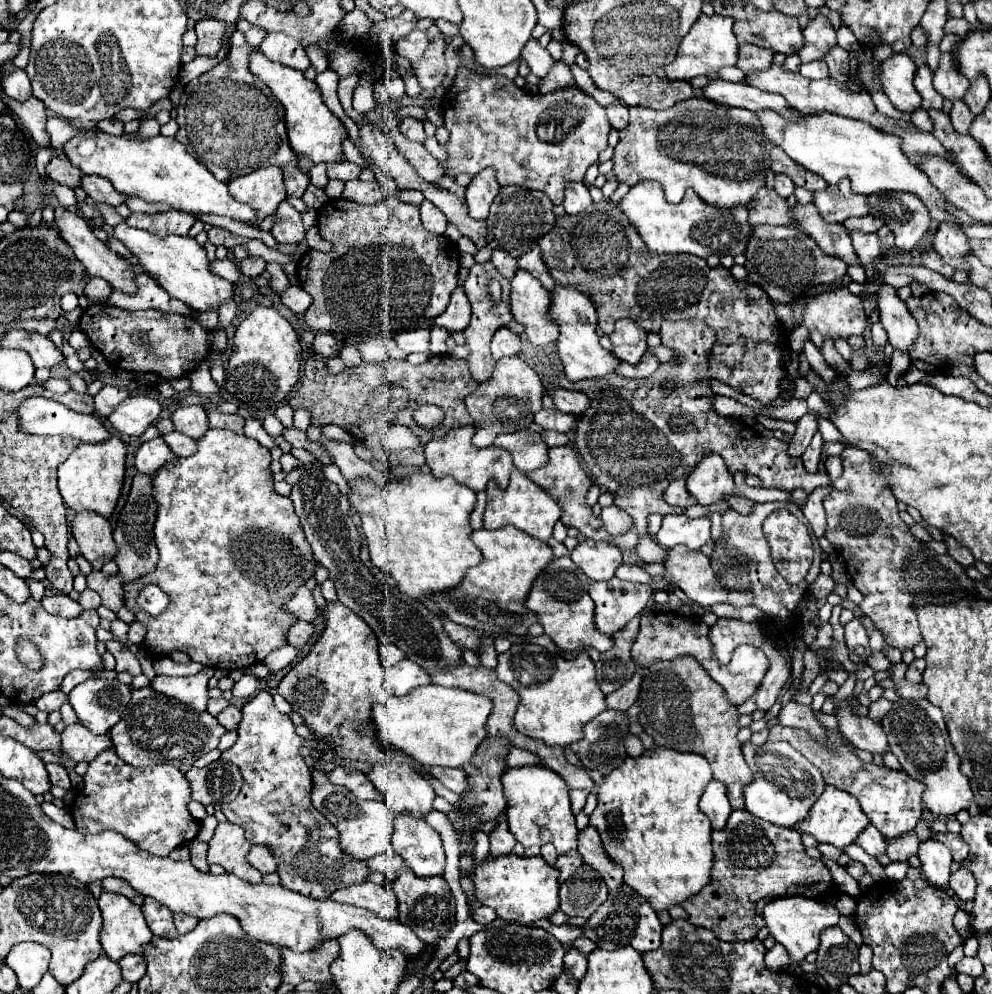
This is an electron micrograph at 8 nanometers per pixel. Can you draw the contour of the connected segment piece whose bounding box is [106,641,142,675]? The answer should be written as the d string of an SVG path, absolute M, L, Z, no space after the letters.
M108 641L106 643L106 649L114 655L116 659L116 673L130 673L130 675L140 675L142 669L140 669L140 663L136 659L136 655L130 651L130 649L124 649L118 641Z

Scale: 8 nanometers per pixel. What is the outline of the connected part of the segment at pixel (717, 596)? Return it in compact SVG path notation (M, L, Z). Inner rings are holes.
M676 545L674 549L668 549L668 557L664 565L666 565L666 579L676 587L680 587L692 601L698 601L706 609L710 609L716 603L726 603L732 607L752 605L750 589L724 589L724 585L720 585L720 579L716 577L716 571L712 569L710 559L702 551L690 551L684 545Z

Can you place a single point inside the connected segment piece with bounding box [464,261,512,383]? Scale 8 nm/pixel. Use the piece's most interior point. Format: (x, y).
(486, 314)

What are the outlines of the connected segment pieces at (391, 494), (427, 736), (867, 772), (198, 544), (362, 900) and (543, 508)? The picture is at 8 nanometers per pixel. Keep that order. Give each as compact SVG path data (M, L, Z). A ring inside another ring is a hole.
M418 475L410 481L392 481L388 489L378 489L366 479L354 479L350 485L350 503L358 509L362 519L362 531L368 539L372 563L390 573L398 589L412 599L432 599L436 593L446 593L460 585L466 571L482 561L480 549L470 541L470 513L476 503L476 493L466 485L452 481L452 477L434 479L432 475Z
M430 683L412 689L404 697L394 697L390 703L374 705L372 717L384 745L402 749L424 767L462 767L486 739L484 723L490 711L492 701L480 693Z
M838 731L828 733L828 741L820 743L820 771L826 785L848 791L858 799L862 811L886 839L896 839L902 837L904 833L914 831L924 809L922 807L924 785L920 781L908 777L904 771L880 767L874 763L868 765L862 763L856 755L856 749L850 743L846 743Z
M210 429L198 439L196 455L182 457L176 465L170 463L154 475L154 499L158 503L154 523L154 541L160 551L158 569L124 585L126 607L134 609L136 619L148 625L144 645L154 657L184 651L192 661L206 667L232 671L260 663L268 653L288 643L286 633L296 619L292 613L284 611L284 601L288 601L306 579L314 577L318 563L298 523L292 499L274 491L270 463L270 451L258 441L228 429ZM150 583L158 585L170 597L170 605L158 617L148 615L136 605L138 591Z
M366 881L364 885L352 885L352 887L340 889L332 893L330 899L374 911L382 919L398 919L398 901L392 889L388 889L388 885Z
M518 469L512 471L510 483L506 489L500 489L496 481L490 481L486 487L486 495L488 495L488 503L484 511L484 529L500 529L504 525L514 525L520 531L542 541L548 541L552 537L554 523L560 519L562 509L544 489L540 489L534 481L530 481Z

